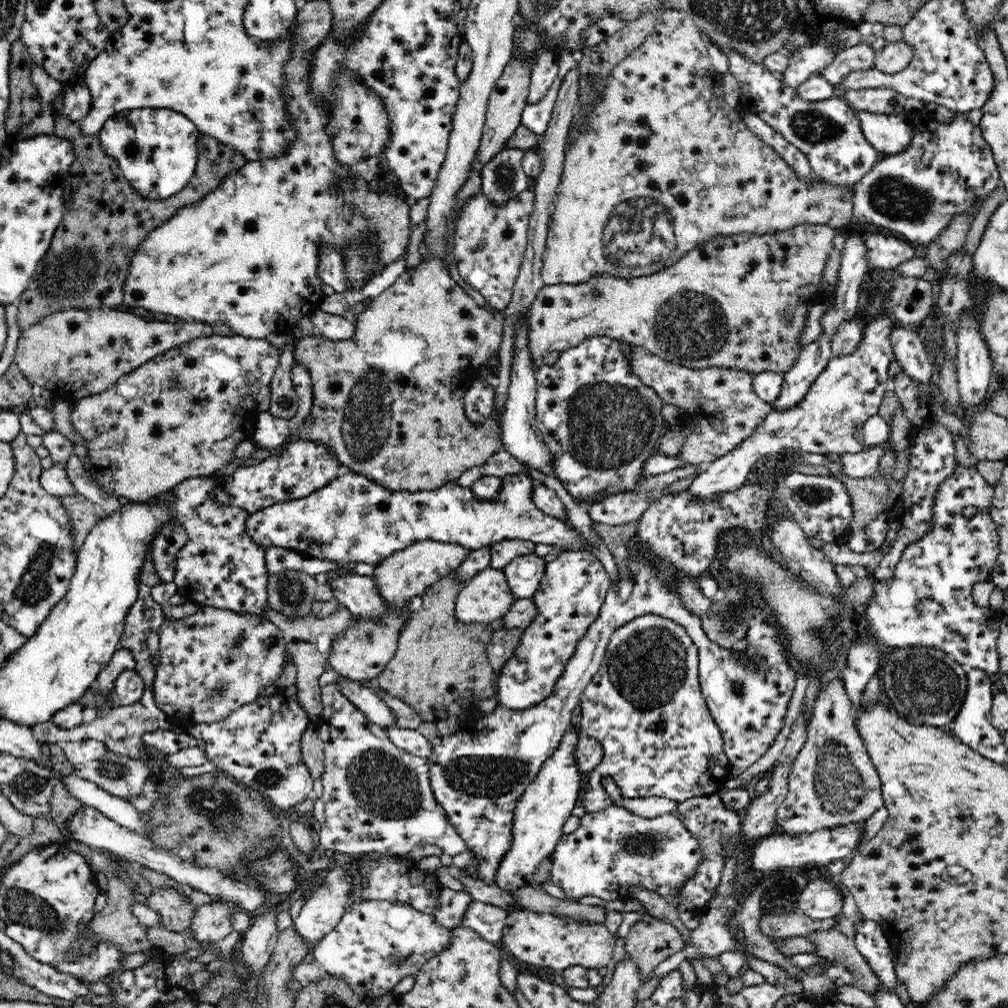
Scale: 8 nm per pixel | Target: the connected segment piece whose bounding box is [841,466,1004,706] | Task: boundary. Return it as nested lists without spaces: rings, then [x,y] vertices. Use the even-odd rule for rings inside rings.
[[[958,466],[958,470],[955,470],[954,468],[954,474],[950,474],[950,478],[943,479],[942,482],[938,484],[938,492],[934,494],[934,510],[931,511],[930,530],[928,530],[922,538],[915,539],[914,542],[908,543],[906,548],[902,550],[902,556],[900,556],[898,564],[896,564],[894,568],[894,574],[892,574],[890,578],[883,579],[882,582],[878,582],[878,584],[876,584],[876,588],[874,588],[872,592],[874,593],[874,598],[872,598],[872,602],[868,601],[868,610],[864,610],[867,617],[867,622],[869,622],[870,625],[870,634],[860,634],[860,637],[856,638],[856,642],[850,646],[850,650],[848,650],[845,661],[842,664],[842,681],[844,681],[844,685],[846,686],[848,698],[855,706],[861,704],[862,696],[866,690],[868,682],[870,682],[870,680],[874,678],[875,674],[878,672],[879,659],[890,646],[930,646],[930,648],[938,648],[938,650],[951,654],[954,661],[958,662],[960,665],[963,665],[965,668],[979,669],[988,674],[992,672],[993,677],[994,672],[999,672],[1000,666],[997,652],[997,638],[999,635],[999,630],[1004,623],[988,622],[988,620],[990,620],[990,616],[992,616],[992,612],[990,612],[990,610],[980,610],[980,608],[978,608],[978,605],[974,602],[972,590],[974,582],[991,580],[991,574],[994,572],[994,564],[998,558],[998,529],[994,524],[994,521],[991,520],[990,511],[988,511],[990,504],[993,502],[994,491],[994,487],[990,486],[989,483],[985,481],[985,478],[977,471],[976,468],[972,468],[972,470],[970,470],[970,468],[962,468],[962,466]],[[970,506],[972,506],[972,508],[978,508],[978,512],[968,518],[968,516],[964,516],[964,510],[966,510],[966,508],[970,508]],[[970,634],[972,634],[972,636],[974,636],[974,634],[976,634],[976,636],[986,636],[986,634],[988,634],[988,636],[986,636],[986,638],[962,638],[962,636],[970,636]]]

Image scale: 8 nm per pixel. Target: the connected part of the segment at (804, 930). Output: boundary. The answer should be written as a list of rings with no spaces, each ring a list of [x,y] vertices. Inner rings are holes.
[[[799,911],[766,915],[759,924],[764,936],[782,940],[793,936],[805,937],[816,930],[832,930],[838,926],[836,917],[815,920]]]

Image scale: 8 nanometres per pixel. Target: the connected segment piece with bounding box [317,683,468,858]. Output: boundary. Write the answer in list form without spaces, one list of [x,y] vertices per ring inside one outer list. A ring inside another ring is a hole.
[[[335,683],[328,684],[321,688],[322,690],[322,707],[323,712],[321,715],[322,724],[317,727],[317,735],[323,744],[323,753],[325,756],[324,772],[322,773],[321,780],[324,786],[324,792],[321,800],[325,804],[326,821],[320,828],[317,828],[320,836],[318,836],[318,842],[320,842],[320,848],[326,848],[337,853],[346,852],[358,858],[358,852],[367,852],[368,854],[381,854],[383,855],[395,855],[404,856],[410,853],[412,848],[418,843],[430,843],[439,846],[444,853],[448,856],[456,856],[460,852],[468,850],[466,843],[462,840],[462,837],[457,833],[457,830],[450,824],[446,811],[436,802],[431,785],[430,785],[430,769],[427,758],[414,756],[401,748],[398,748],[386,734],[384,729],[381,729],[376,724],[370,723],[366,716],[349,701],[346,696],[342,695],[338,691]]]

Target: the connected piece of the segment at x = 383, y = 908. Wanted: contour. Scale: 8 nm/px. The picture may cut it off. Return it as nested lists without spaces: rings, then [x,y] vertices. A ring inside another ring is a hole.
[[[389,900],[358,901],[344,911],[340,923],[328,935],[314,944],[313,958],[328,974],[338,975],[338,978],[349,982],[357,996],[370,1001],[391,992],[402,978],[415,976],[430,958],[446,950],[447,943],[450,942],[450,932],[452,930],[439,926],[434,916],[424,914],[409,904]]]

